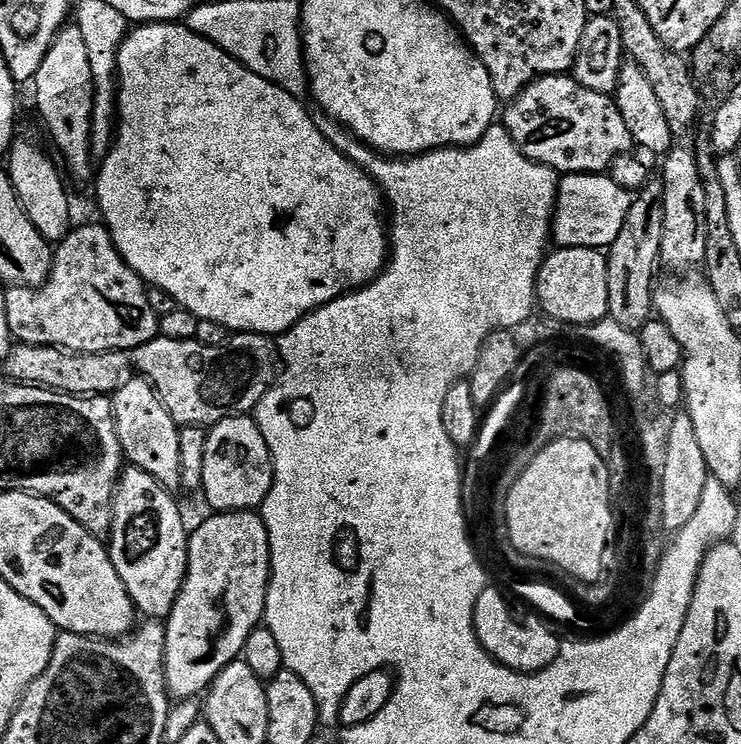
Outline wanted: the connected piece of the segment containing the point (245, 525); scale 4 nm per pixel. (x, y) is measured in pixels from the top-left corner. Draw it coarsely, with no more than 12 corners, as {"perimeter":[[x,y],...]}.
{"perimeter":[[259,511],[208,514],[164,629],[169,697],[207,693],[261,627]]}

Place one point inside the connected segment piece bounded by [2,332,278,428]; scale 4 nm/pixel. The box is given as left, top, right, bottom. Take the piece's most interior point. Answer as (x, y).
(199, 384)

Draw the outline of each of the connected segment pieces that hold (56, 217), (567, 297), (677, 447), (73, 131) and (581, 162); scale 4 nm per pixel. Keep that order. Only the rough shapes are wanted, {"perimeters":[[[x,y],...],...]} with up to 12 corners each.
{"perimeters":[[[13,139],[8,177],[49,242],[74,227],[65,177],[34,141]],[[549,251],[539,311],[561,326],[608,316],[607,255]],[[687,411],[667,421],[663,531],[690,522],[709,478]],[[79,26],[61,28],[34,81],[67,175],[91,181],[94,82]],[[542,76],[507,101],[520,152],[557,174],[633,151],[609,93]]]}

